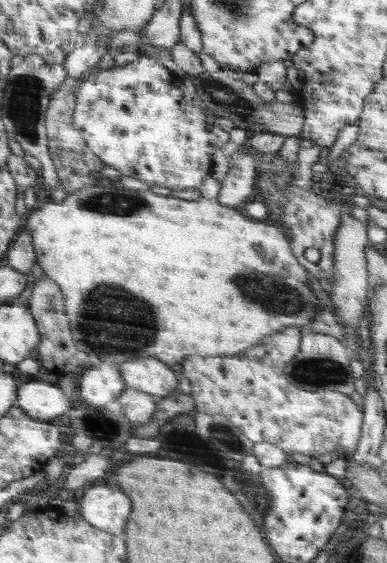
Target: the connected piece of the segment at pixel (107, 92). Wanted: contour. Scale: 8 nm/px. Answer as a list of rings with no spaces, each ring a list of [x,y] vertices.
[[[142,54],[132,63],[88,73],[76,87],[79,101],[75,125],[88,140],[88,148],[104,161],[104,165],[145,181],[150,186],[159,185],[170,190],[200,187],[204,177],[210,175],[214,149],[219,151],[230,139],[229,132],[220,128],[218,123],[212,125],[210,131],[204,127],[204,113],[200,107],[184,101],[182,91],[178,89],[178,76],[152,61],[150,56]]]

